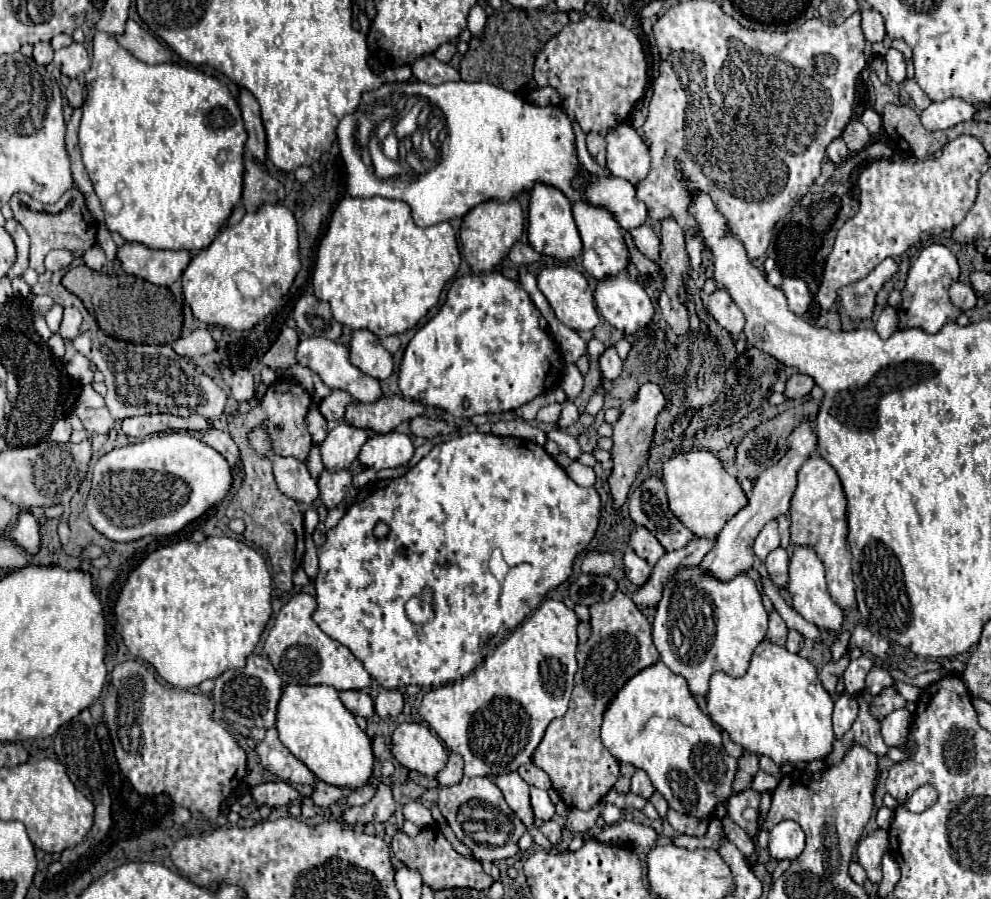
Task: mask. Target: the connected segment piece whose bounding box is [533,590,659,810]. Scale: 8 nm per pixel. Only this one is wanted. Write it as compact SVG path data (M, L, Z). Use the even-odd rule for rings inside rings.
M617 590L607 602L589 606L589 612L593 632L577 650L579 670L575 674L569 710L547 726L533 754L533 764L547 772L561 800L577 810L591 810L599 804L619 778L619 762L601 742L601 724L607 706L629 678L659 660L659 652L651 640L651 624L629 596Z

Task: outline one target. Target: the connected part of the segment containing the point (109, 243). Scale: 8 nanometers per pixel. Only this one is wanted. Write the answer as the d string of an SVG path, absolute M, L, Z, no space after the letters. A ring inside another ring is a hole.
M103 222L98 223L96 243L103 248L103 251L107 256L107 260L109 260L107 273L109 275L116 275L117 271L114 268L113 261L118 248L112 239L111 233L107 230Z

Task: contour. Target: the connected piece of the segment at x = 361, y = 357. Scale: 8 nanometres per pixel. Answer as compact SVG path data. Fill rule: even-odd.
M357 330L351 338L351 362L375 380L387 380L393 374L393 358L369 330Z

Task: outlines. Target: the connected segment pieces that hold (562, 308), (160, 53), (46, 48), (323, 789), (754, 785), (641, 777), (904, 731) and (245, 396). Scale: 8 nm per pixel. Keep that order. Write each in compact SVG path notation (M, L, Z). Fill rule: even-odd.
M555 266L555 268L545 268L539 272L537 276L539 280L539 290L545 294L545 298L549 300L551 308L555 310L555 316L571 330L575 332L587 332L593 330L599 322L595 304L593 304L593 290L589 288L585 276L569 266Z
M127 22L125 34L121 36L121 46L129 50L137 60L147 64L171 62L171 50L165 48L153 34L145 32L139 24Z
M37 44L33 48L33 60L37 64L43 64L43 66L51 64L51 60L53 60L53 48L51 48L51 44Z
M323 781L317 782L317 788L313 792L313 800L317 806L329 806L337 800L341 800L345 796L345 788L339 788L339 786L329 786Z
M759 770L755 776L753 776L753 782L751 782L751 790L757 790L757 792L771 792L775 790L775 786L779 784L779 778L775 774L767 774L763 770Z
M637 770L633 774L633 778L631 778L631 792L637 794L637 796L641 796L641 798L645 798L645 800L649 800L653 796L655 788L653 788L649 776L643 770Z
M901 708L891 714L887 714L881 720L881 736L889 748L899 748L905 744L905 738L909 734L911 724L911 712Z
M237 370L237 372L229 372L229 388L233 398L241 404L241 402L249 402L255 398L255 384L253 384L253 376L247 370Z

